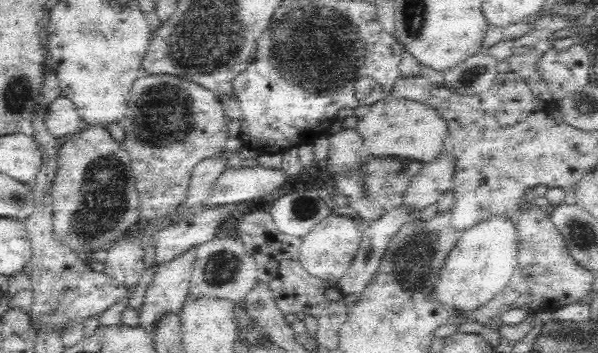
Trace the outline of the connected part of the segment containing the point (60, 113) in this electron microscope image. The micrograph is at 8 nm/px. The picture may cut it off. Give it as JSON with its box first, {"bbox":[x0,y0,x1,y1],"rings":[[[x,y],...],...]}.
{"bbox":[46,97,81,138],"rings":[[[66,97],[56,98],[50,106],[48,106],[48,114],[46,114],[46,126],[52,136],[62,138],[66,134],[75,135],[80,130],[81,118],[75,109],[74,104]]]}

